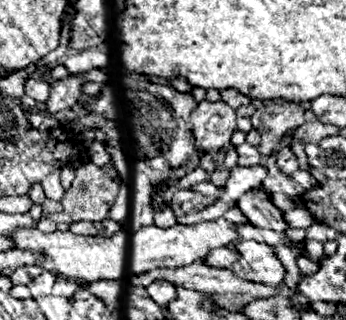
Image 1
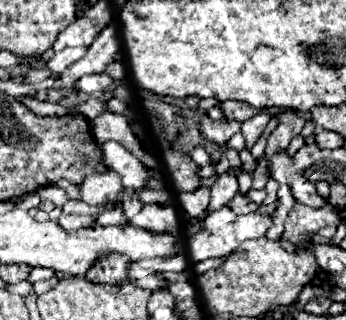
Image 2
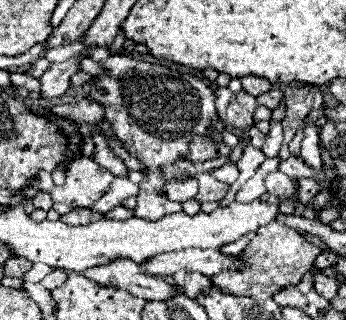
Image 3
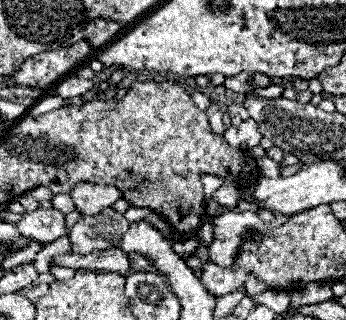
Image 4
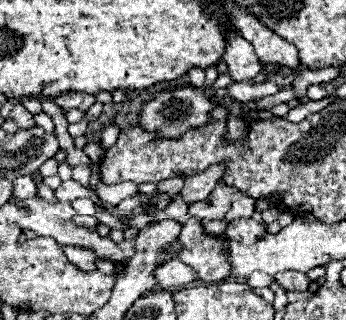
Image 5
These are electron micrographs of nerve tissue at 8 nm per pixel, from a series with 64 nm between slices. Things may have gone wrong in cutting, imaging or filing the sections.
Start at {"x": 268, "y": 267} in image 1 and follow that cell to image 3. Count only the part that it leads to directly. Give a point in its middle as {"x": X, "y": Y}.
{"x": 278, "y": 257}

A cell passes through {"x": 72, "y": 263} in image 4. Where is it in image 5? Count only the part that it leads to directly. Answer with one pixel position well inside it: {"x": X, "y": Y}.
{"x": 174, "y": 274}

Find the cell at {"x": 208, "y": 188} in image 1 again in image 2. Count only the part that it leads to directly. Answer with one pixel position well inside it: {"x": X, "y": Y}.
{"x": 196, "y": 204}

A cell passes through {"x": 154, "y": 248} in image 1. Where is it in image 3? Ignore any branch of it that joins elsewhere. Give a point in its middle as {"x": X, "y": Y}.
{"x": 62, "y": 247}

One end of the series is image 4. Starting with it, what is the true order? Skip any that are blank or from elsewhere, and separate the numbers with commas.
4, 5, 2, 3, 1

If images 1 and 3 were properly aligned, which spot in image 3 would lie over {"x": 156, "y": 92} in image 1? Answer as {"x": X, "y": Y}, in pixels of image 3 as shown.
{"x": 187, "y": 77}

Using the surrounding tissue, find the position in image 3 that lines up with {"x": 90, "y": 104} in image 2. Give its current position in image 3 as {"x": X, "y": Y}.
{"x": 79, "y": 104}

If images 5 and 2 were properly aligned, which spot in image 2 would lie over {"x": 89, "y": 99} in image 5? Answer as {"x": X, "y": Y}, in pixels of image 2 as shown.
{"x": 225, "y": 110}

